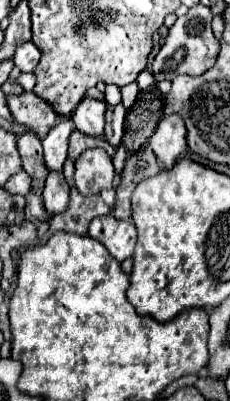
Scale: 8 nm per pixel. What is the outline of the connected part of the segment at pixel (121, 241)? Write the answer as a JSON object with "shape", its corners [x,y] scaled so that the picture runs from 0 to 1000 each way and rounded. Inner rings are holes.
{"shape":[[[430,539],[387,559],[387,589],[430,599],[509,653],[578,638],[596,574],[570,549],[509,549],[500,539]]]}

